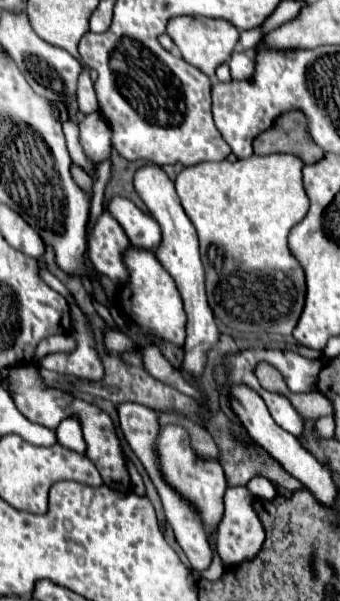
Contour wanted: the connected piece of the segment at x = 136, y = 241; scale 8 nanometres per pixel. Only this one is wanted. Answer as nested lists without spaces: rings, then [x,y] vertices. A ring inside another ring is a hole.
[[[113,196],[107,204],[107,212],[119,222],[133,246],[155,250],[161,242],[161,230],[155,220],[141,212],[131,200],[123,196]]]

